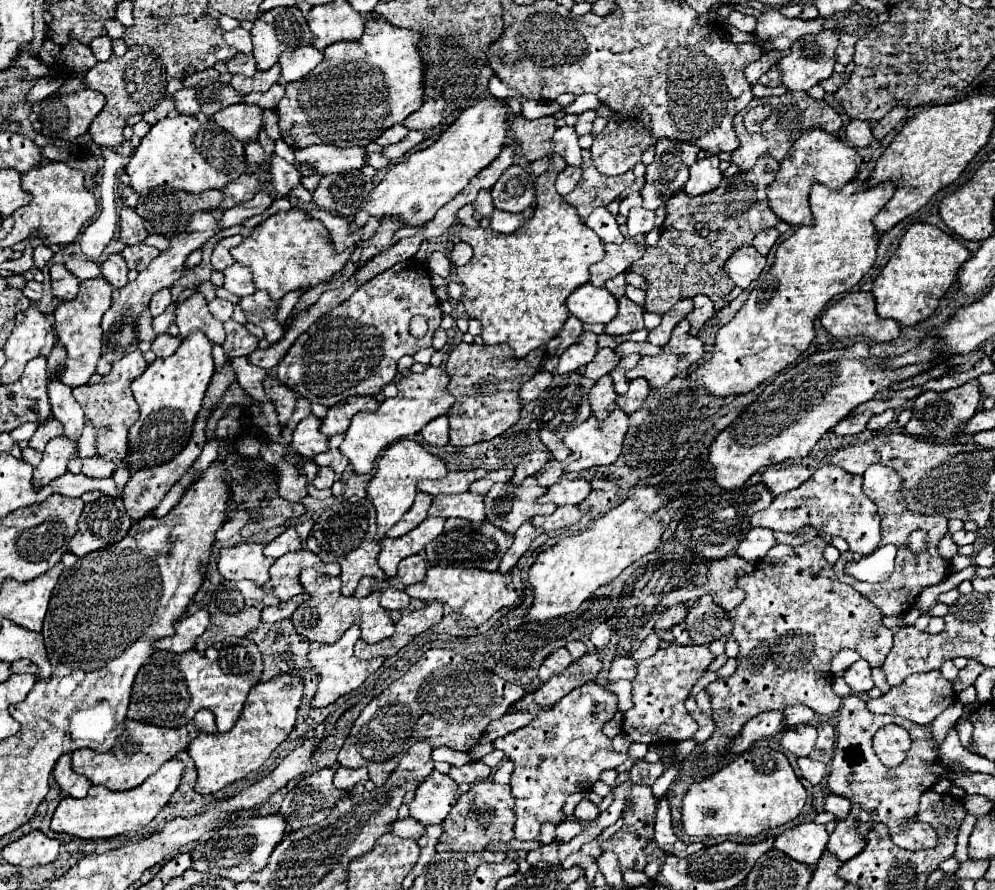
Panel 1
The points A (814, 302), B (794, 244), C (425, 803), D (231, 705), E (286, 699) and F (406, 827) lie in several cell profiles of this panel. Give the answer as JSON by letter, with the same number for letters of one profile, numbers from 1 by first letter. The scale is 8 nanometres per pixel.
{"A":1,"B":1,"C":2,"D":3,"E":4,"F":5}

